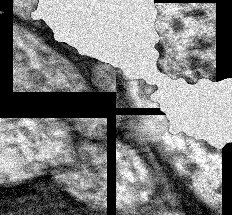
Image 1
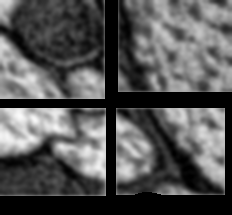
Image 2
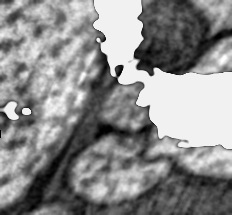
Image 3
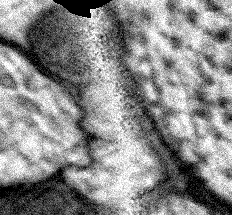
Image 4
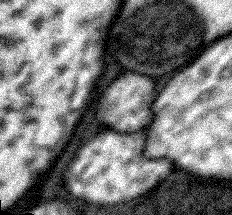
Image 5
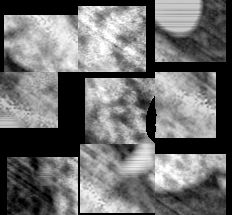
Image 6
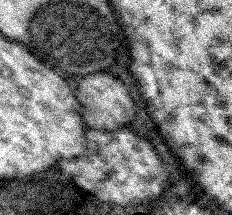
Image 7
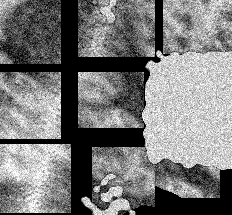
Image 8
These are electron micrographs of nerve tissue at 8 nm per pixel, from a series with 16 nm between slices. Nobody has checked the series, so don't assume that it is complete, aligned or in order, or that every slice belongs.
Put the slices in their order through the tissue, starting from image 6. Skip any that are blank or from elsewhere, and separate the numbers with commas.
6, 7, 1, 8, 5, 4, 2, 3

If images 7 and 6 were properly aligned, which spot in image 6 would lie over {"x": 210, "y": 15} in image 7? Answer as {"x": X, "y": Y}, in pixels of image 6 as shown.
{"x": 116, "y": 14}

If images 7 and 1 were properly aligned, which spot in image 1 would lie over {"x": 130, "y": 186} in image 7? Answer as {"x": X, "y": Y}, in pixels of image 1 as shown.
{"x": 120, "y": 193}

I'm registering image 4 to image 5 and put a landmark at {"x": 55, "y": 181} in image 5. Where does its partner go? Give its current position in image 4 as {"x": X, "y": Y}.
{"x": 173, "y": 173}

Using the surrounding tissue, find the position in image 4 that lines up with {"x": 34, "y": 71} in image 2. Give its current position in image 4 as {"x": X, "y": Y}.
{"x": 48, "y": 88}

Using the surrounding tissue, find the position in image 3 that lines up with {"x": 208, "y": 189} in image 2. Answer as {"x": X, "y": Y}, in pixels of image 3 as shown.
{"x": 16, "y": 209}

